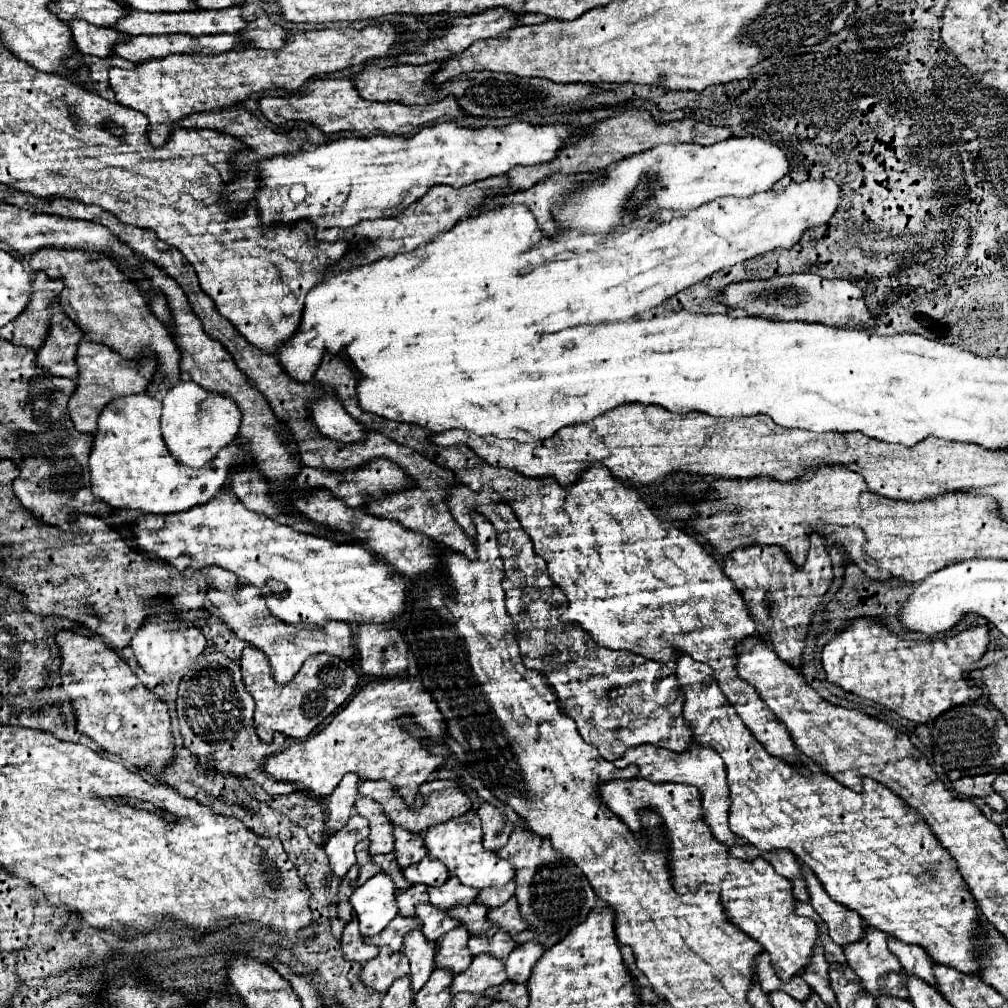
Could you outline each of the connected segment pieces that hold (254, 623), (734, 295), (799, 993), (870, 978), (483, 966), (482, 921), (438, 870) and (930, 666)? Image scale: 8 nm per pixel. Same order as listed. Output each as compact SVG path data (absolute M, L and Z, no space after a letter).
M238 585L236 591L220 591L210 587L206 591L208 601L218 609L220 619L226 623L226 627L242 641L248 641L250 645L264 651L268 657L268 665L272 669L272 677L276 683L288 683L294 679L294 675L300 671L302 663L316 653L328 653L336 655L340 659L350 659L354 655L354 643L352 643L352 629L343 621L330 621L324 627L292 627L292 623L284 623L268 613L268 607L264 603L264 597L260 591L252 585Z
M816 273L780 275L766 281L734 283L722 291L720 301L724 305L748 311L748 315L760 315L778 321L806 321L832 327L874 325L872 315L864 305L864 293L860 287L856 287L848 279L824 279Z
M796 975L796 977L792 977L790 981L786 981L782 985L782 991L788 993L788 995L792 995L798 1001L804 1001L808 997L808 993L810 993L810 987L808 987L808 983L800 975Z
M864 927L864 937L858 939L856 943L848 943L844 945L844 955L848 965L852 967L852 971L860 977L864 989L872 995L896 995L902 999L908 999L906 993L906 985L904 985L904 973L900 967L900 961L896 959L896 955L892 955L886 947L886 939L888 935L882 931L876 931L874 927Z
M486 953L476 955L470 963L470 967L458 975L454 975L454 981L450 985L450 993L484 993L490 987L502 985L506 981L504 965L500 959L494 959Z
M470 905L468 907L468 913L460 919L460 923L470 931L470 935L490 937L492 935L490 933L492 927L486 921L486 913L488 913L488 907L484 907L484 905Z
M422 859L420 863L402 871L408 883L424 883L428 887L440 887L448 879L448 869L438 859Z
M856 617L824 645L822 667L828 681L840 685L844 691L882 703L914 723L926 723L954 705L980 697L980 693L968 687L964 673L984 655L986 647L988 629L984 625L972 625L946 639L912 641L890 633L880 619Z

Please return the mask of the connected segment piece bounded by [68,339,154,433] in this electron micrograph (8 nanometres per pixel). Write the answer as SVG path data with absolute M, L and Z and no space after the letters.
M82 339L78 343L76 353L76 365L78 365L78 377L76 377L76 391L72 393L68 401L68 411L74 427L80 433L96 433L96 421L104 405L120 395L132 395L132 393L144 393L150 377L154 375L154 359L146 357L144 361L126 361L116 351L102 343L92 343Z

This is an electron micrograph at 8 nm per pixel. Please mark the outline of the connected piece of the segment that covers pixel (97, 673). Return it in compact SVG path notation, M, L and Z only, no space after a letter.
M64 629L56 633L56 645L60 647L60 687L70 695L70 705L76 717L76 729L84 735L88 735L92 741L96 741L106 753L120 757L122 761L132 763L140 773L158 777L174 763L174 737L170 731L170 715L168 705L160 701L150 689L144 685L132 685L128 683L128 675L132 675L132 669L124 659L120 659L118 651L112 651L102 641L76 633L72 629Z

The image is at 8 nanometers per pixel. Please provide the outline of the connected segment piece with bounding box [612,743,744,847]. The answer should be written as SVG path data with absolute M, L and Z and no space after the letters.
M692 743L686 751L676 753L676 751L668 751L664 747L658 745L636 745L630 747L620 759L612 761L616 767L628 767L632 763L636 763L640 767L640 777L648 779L652 783L664 783L664 781L674 781L674 783L684 783L684 785L694 785L700 789L702 795L702 819L704 823L710 827L712 835L724 843L724 845L734 845L734 843L744 843L742 839L738 839L730 827L728 827L728 809L730 809L730 791L726 785L726 769L724 763L720 759L720 755L716 751L712 751L710 747L702 747Z

